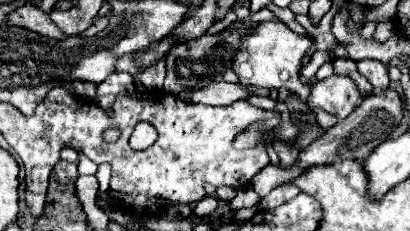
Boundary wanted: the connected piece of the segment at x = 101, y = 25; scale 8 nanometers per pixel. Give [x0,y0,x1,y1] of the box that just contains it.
[82,16,109,37]

